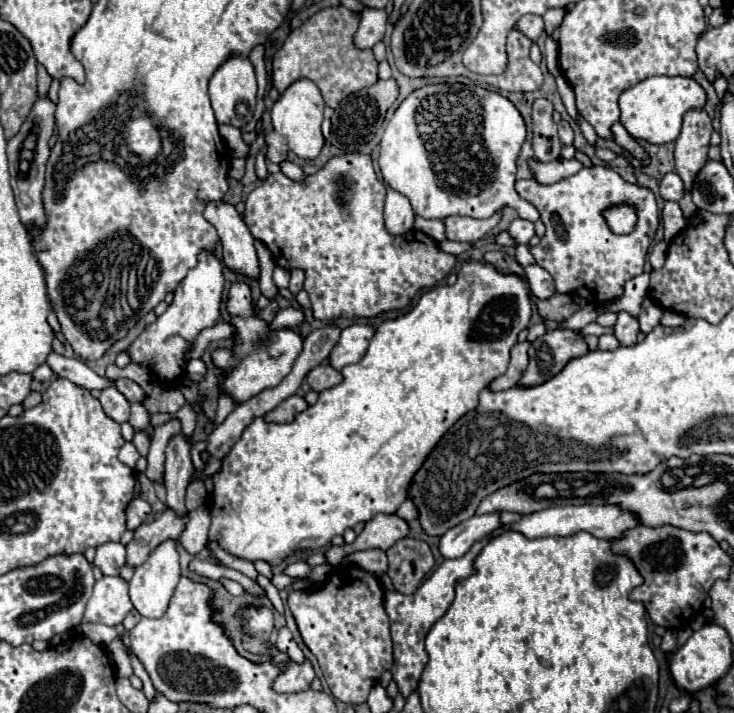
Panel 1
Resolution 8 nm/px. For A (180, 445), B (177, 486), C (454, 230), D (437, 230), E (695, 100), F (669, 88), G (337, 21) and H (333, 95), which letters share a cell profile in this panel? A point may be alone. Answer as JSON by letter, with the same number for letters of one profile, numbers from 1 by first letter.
{"A":1,"B":1,"C":2,"D":3,"E":4,"F":4,"G":5,"H":5}

